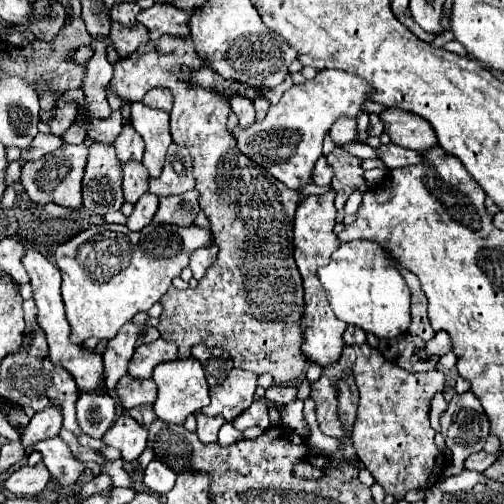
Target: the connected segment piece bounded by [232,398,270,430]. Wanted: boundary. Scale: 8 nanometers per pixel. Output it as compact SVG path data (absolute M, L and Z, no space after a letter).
M260 398L254 400L250 408L246 408L238 418L234 418L232 426L238 428L238 430L244 430L244 428L248 428L248 426L260 426L262 430L266 430L266 428L270 426L266 402L260 400Z

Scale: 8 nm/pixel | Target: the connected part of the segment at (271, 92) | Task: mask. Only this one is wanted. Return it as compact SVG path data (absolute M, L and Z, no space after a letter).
M288 74L285 80L277 87L275 88L262 87L261 90L262 90L263 96L269 100L271 105L276 105L279 102L281 95L286 90L291 88L293 85L294 85L293 80L290 74Z

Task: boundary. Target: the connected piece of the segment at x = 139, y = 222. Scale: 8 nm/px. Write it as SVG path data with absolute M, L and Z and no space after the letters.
M146 192L146 194L134 204L134 212L130 214L126 226L128 226L130 230L134 230L134 232L136 232L136 230L142 230L144 226L148 226L148 224L152 222L156 210L158 210L158 196Z

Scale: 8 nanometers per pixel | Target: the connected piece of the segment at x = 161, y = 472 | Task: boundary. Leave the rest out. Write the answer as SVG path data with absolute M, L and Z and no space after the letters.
M152 460L146 468L144 468L144 478L142 478L144 486L158 496L164 496L172 490L174 482L176 482L176 472L170 470L166 464L162 464L160 460Z

